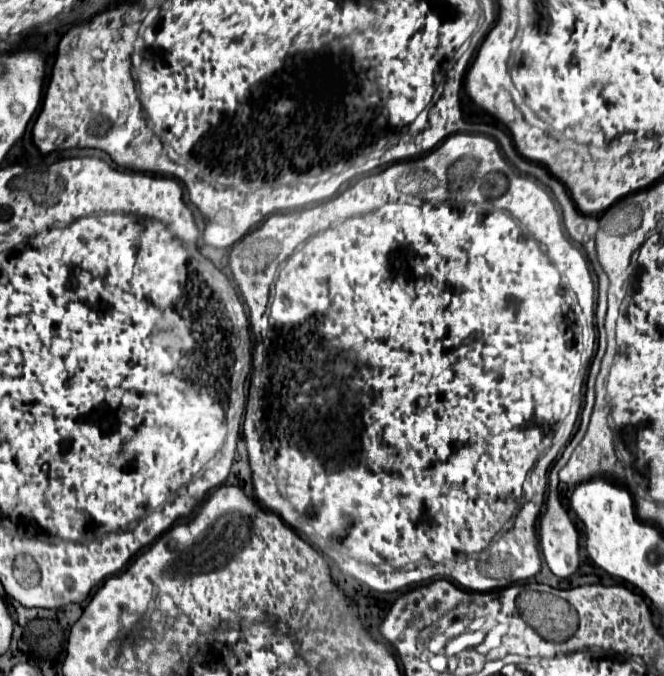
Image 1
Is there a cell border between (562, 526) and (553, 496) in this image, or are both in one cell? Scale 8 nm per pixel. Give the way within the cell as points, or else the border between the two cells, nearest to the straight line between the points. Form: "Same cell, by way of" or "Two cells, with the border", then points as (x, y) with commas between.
Same cell, by way of (554, 513)

